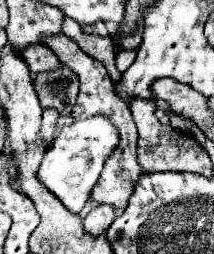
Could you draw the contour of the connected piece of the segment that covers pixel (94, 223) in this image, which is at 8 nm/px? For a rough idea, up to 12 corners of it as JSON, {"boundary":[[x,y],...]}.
{"boundary":[[107,205],[95,207],[83,227],[97,237],[115,221],[115,211]]}

